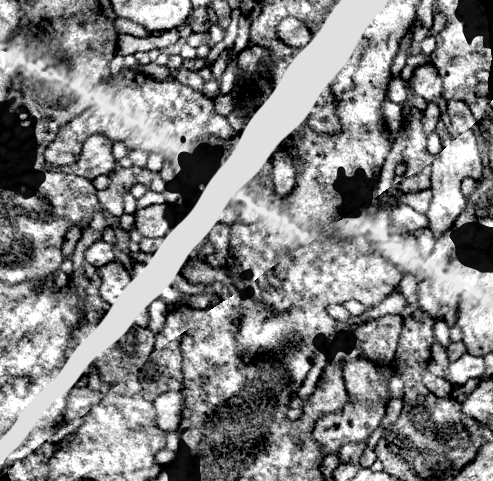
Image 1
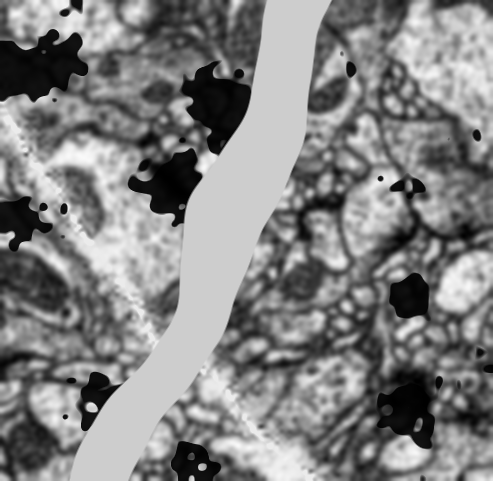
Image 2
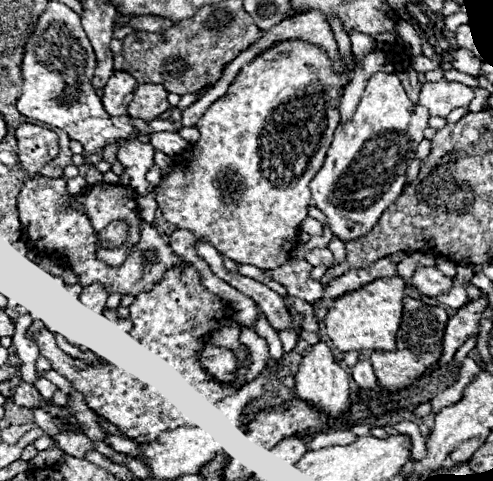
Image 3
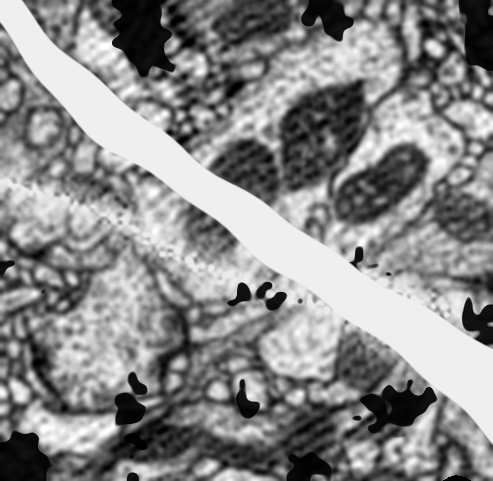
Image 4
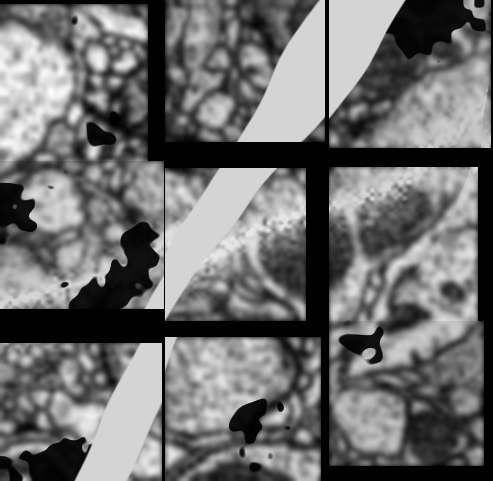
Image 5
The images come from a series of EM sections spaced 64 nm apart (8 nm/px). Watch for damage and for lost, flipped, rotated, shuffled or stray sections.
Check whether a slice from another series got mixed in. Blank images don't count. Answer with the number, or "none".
none

